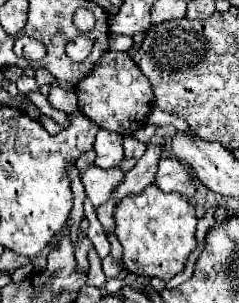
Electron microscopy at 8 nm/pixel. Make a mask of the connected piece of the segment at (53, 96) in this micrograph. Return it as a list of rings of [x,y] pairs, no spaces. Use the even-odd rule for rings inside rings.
[[[54,85],[50,89],[50,95],[48,95],[48,101],[52,103],[52,107],[64,111],[64,113],[74,113],[78,107],[76,107],[76,93],[74,91],[68,91],[68,89],[62,89],[58,85]]]

